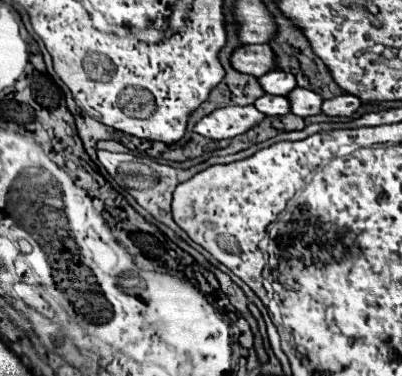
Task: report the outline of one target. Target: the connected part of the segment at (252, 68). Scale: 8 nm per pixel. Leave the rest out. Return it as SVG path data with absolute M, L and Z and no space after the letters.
M241 45L233 51L231 63L237 71L255 77L277 69L277 57L269 45Z

